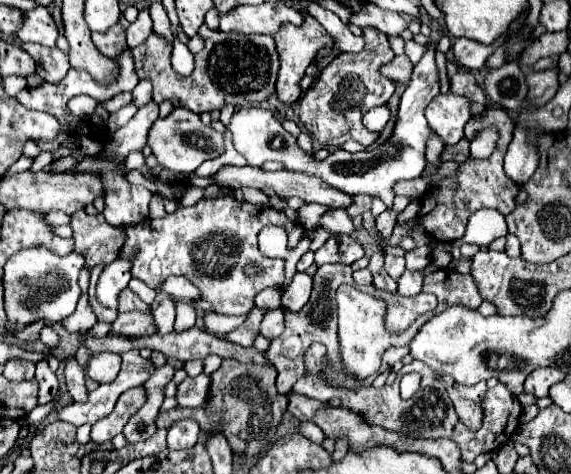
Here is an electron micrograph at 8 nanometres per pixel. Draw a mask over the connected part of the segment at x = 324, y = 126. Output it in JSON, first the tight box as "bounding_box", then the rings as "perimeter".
{"bounding_box":[299,28,395,148],"perimeter":[[[365,28],[363,38],[367,42],[365,50],[359,54],[341,52],[337,58],[333,58],[333,62],[325,66],[325,70],[321,70],[313,88],[309,88],[299,102],[301,104],[299,120],[323,148],[339,148],[339,144],[347,140],[355,140],[363,146],[371,146],[379,138],[379,132],[367,130],[363,126],[363,120],[357,118],[361,108],[365,114],[367,110],[385,104],[393,96],[395,82],[381,76],[379,70],[381,66],[389,64],[395,58],[395,54],[389,48],[387,36],[377,28]]]}

